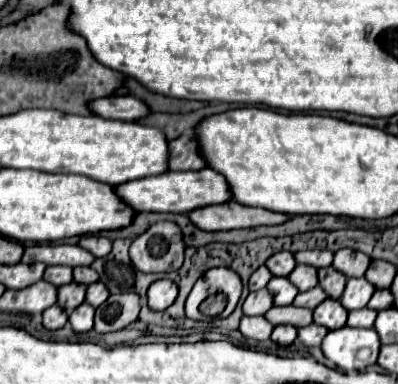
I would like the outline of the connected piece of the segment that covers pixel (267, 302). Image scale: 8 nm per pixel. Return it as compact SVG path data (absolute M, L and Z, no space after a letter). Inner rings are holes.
M266 289L250 293L242 305L244 315L264 315L272 307L272 295Z

